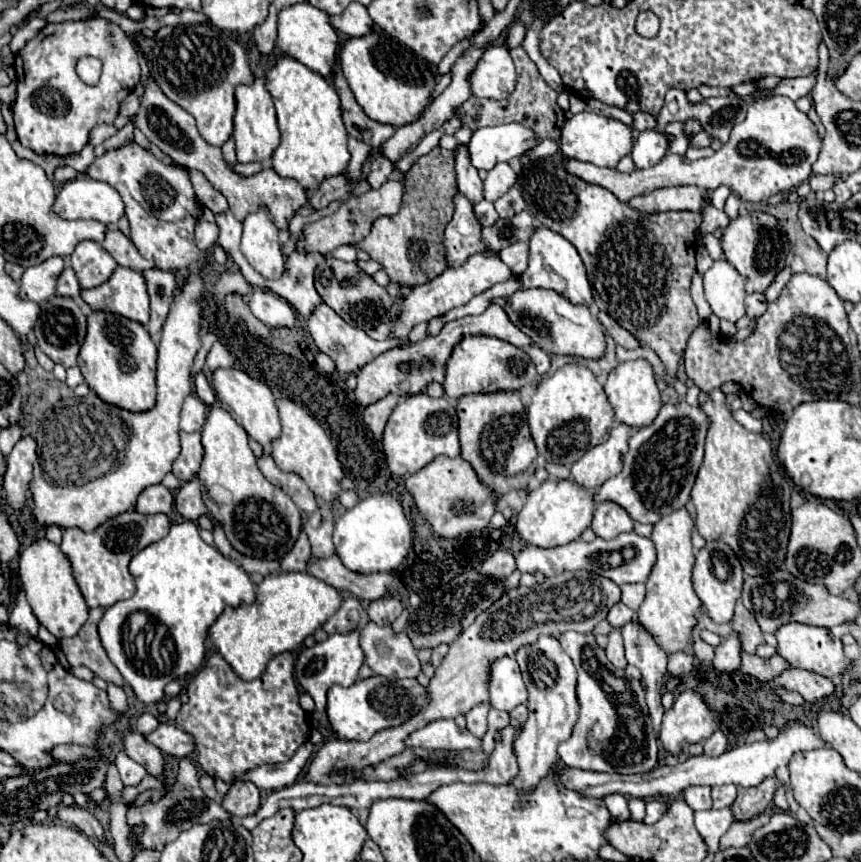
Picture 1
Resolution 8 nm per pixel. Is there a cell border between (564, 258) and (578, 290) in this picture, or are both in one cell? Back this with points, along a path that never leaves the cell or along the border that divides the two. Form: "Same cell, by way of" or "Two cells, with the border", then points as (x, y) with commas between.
Same cell, by way of (570, 274)

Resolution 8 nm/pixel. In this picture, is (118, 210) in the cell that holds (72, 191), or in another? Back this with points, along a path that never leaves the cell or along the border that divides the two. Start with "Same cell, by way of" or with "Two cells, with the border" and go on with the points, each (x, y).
Same cell, by way of (106, 202)

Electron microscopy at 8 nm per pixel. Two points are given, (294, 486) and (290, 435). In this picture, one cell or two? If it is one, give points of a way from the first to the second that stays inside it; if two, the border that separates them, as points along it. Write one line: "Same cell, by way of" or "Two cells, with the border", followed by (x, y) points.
Two cells, with the border (268, 453), (273, 457), (275, 464), (281, 470), (294, 472), (301, 476), (320, 502)

